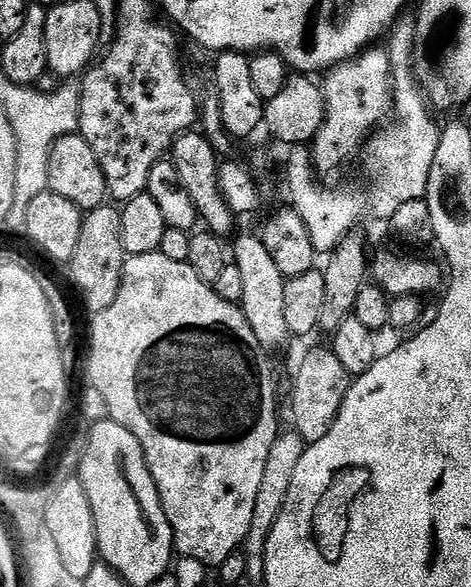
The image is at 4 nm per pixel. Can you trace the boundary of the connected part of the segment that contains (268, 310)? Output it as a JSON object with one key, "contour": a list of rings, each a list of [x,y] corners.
{"contour":[[[260,234],[239,235],[232,240],[233,251],[231,247],[232,262],[239,269],[239,277],[243,281],[243,297],[239,306],[247,317],[247,325],[251,325],[259,345],[265,348],[266,352],[273,353],[291,339],[284,309],[284,287],[287,280],[283,273],[279,273],[271,253],[267,253],[267,245],[263,245]]]}

